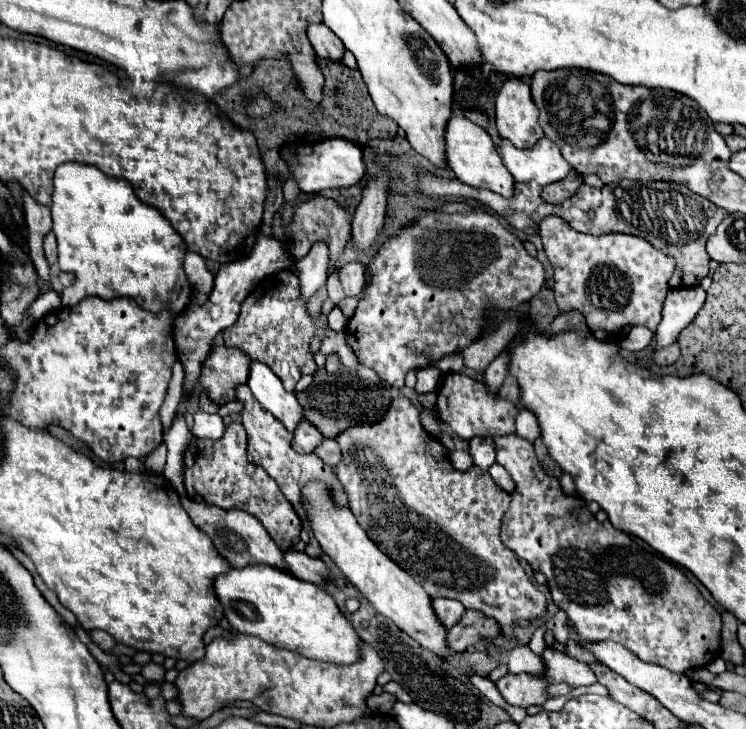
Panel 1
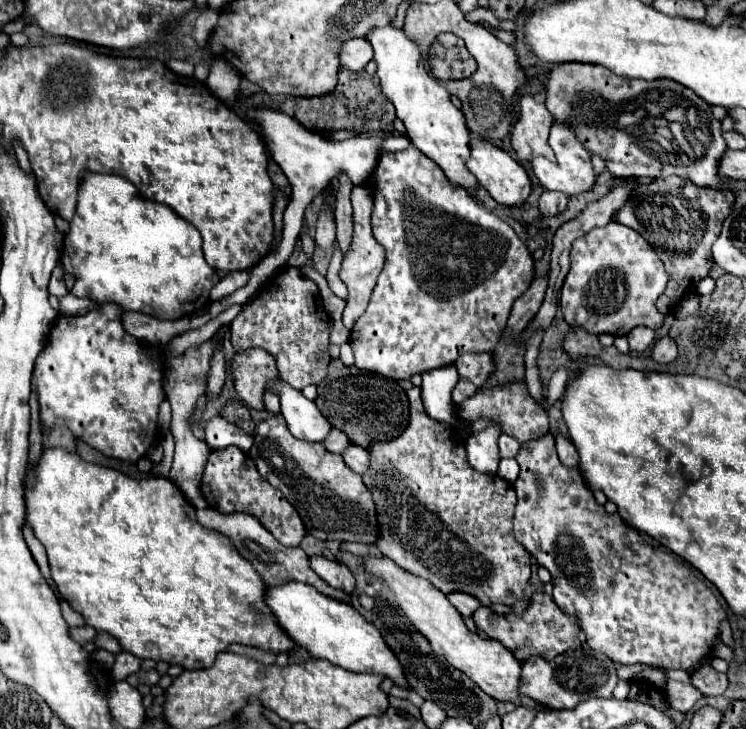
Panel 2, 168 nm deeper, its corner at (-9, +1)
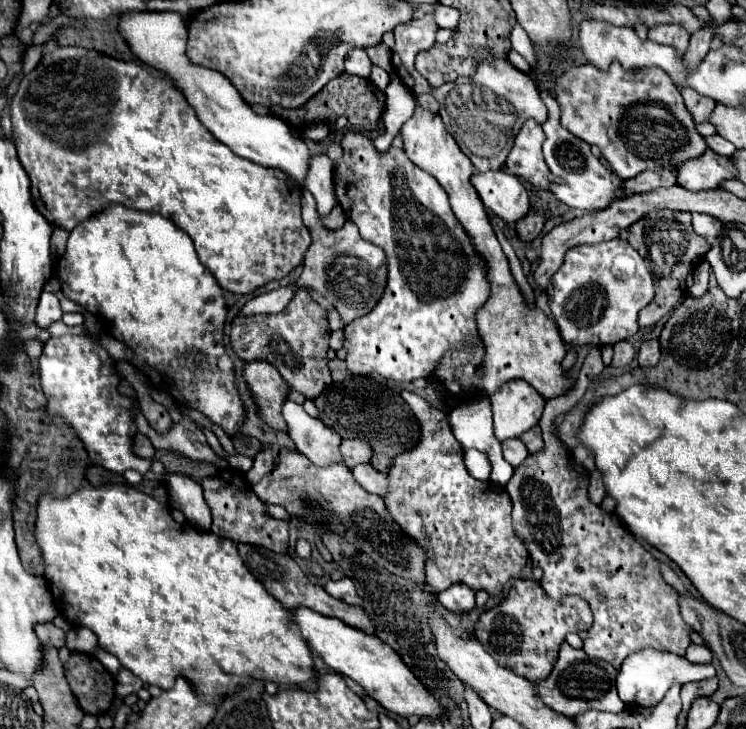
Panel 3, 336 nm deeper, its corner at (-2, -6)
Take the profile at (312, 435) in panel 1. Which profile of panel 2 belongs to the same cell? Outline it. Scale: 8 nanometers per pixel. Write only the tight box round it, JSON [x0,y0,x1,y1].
[322,429,350,453]

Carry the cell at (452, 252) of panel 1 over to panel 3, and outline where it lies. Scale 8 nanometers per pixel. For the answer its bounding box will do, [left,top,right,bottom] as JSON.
[333,132,491,382]

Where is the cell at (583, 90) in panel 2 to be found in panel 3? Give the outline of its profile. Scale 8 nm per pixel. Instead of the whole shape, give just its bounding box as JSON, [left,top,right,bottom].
[555,62,709,180]

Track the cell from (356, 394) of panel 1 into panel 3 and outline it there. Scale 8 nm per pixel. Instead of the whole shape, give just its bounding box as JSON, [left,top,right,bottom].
[313,358,419,472]

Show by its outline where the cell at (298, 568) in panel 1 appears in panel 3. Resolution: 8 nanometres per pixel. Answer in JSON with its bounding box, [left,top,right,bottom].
[323,578,361,606]

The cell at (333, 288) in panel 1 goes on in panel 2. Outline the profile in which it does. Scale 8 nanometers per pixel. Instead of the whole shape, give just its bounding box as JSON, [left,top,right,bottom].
[336,173,354,253]

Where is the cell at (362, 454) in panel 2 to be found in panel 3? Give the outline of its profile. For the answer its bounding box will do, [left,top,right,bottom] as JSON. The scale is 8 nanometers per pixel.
[353,464,387,494]

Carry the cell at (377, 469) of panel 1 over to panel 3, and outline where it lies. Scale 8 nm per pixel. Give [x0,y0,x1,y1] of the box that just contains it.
[383,390,529,596]

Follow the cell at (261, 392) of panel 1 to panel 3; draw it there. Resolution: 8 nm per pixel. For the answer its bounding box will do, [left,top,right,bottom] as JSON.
[283,402,343,466]

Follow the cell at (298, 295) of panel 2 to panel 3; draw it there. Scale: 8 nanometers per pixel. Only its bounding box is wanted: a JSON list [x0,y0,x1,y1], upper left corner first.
[231,288,331,400]

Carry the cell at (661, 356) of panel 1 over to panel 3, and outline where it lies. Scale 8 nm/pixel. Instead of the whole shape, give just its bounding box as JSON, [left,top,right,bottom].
[639,340,661,366]

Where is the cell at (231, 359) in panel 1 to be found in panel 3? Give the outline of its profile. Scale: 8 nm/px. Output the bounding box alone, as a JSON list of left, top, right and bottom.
[243,360,289,432]

